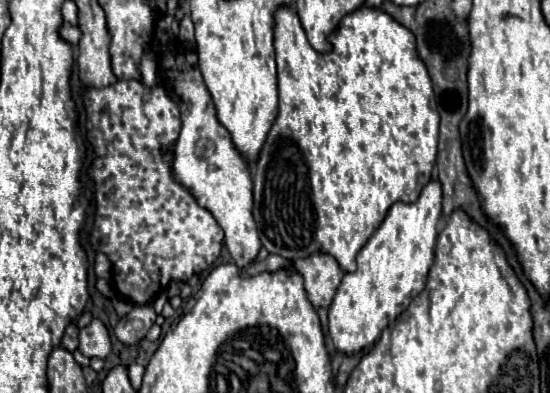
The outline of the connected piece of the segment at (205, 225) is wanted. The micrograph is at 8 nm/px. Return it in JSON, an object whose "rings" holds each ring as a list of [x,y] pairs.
{"rings":[[[118,80],[100,90],[84,90],[82,96],[88,110],[88,140],[96,154],[90,170],[96,184],[96,218],[90,244],[108,254],[118,292],[134,304],[148,304],[172,280],[186,282],[192,274],[208,270],[222,250],[224,232],[214,216],[174,182],[170,156],[160,152],[160,148],[170,148],[176,142],[182,124],[178,104],[168,98],[164,88],[146,88],[138,80]]]}

